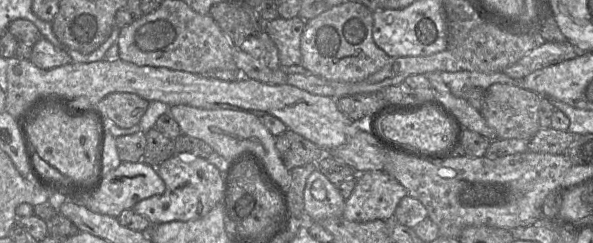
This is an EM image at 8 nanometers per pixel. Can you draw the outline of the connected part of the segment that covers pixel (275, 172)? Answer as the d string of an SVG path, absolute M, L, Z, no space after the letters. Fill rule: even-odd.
M188 105L170 106L169 113L180 126L182 134L210 145L214 152L229 161L228 166L246 155L254 156L280 187L289 190L292 182L291 171L286 168L276 149L276 137L256 115L244 111L208 110Z

